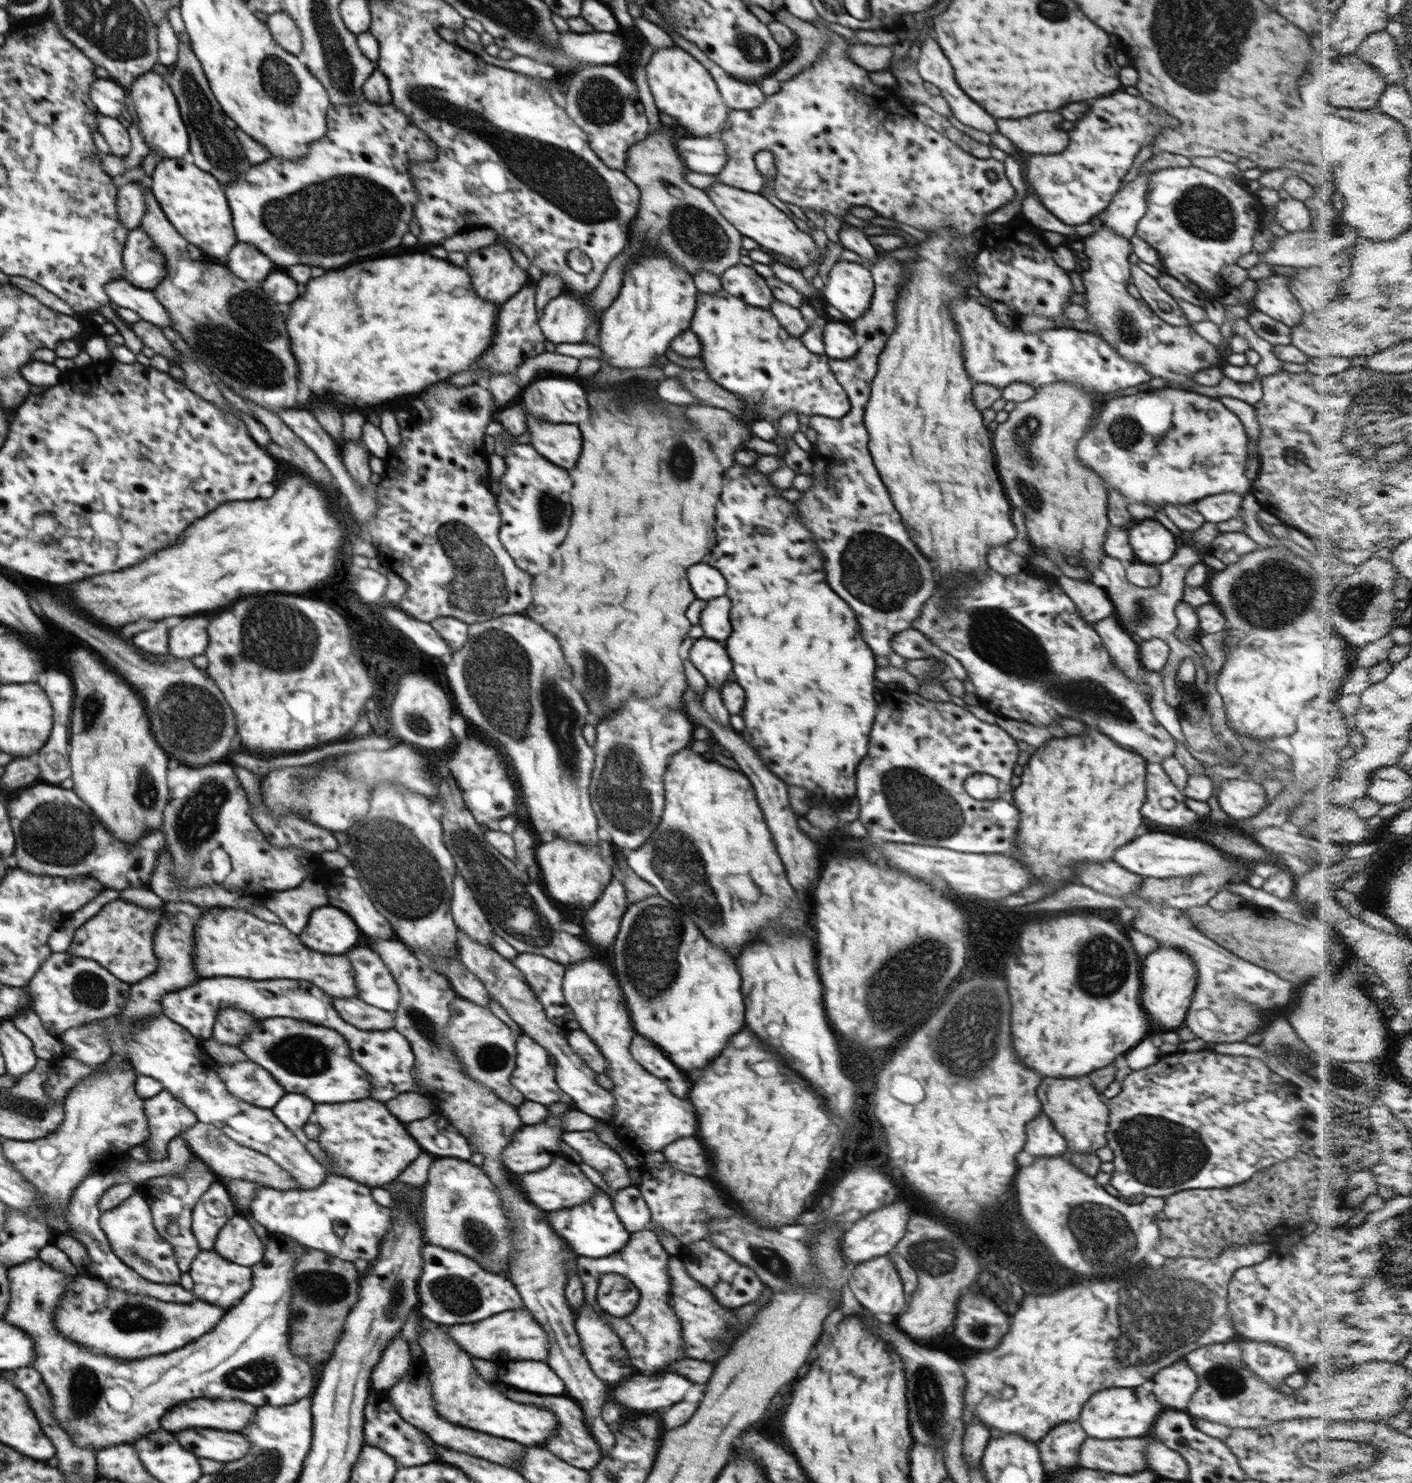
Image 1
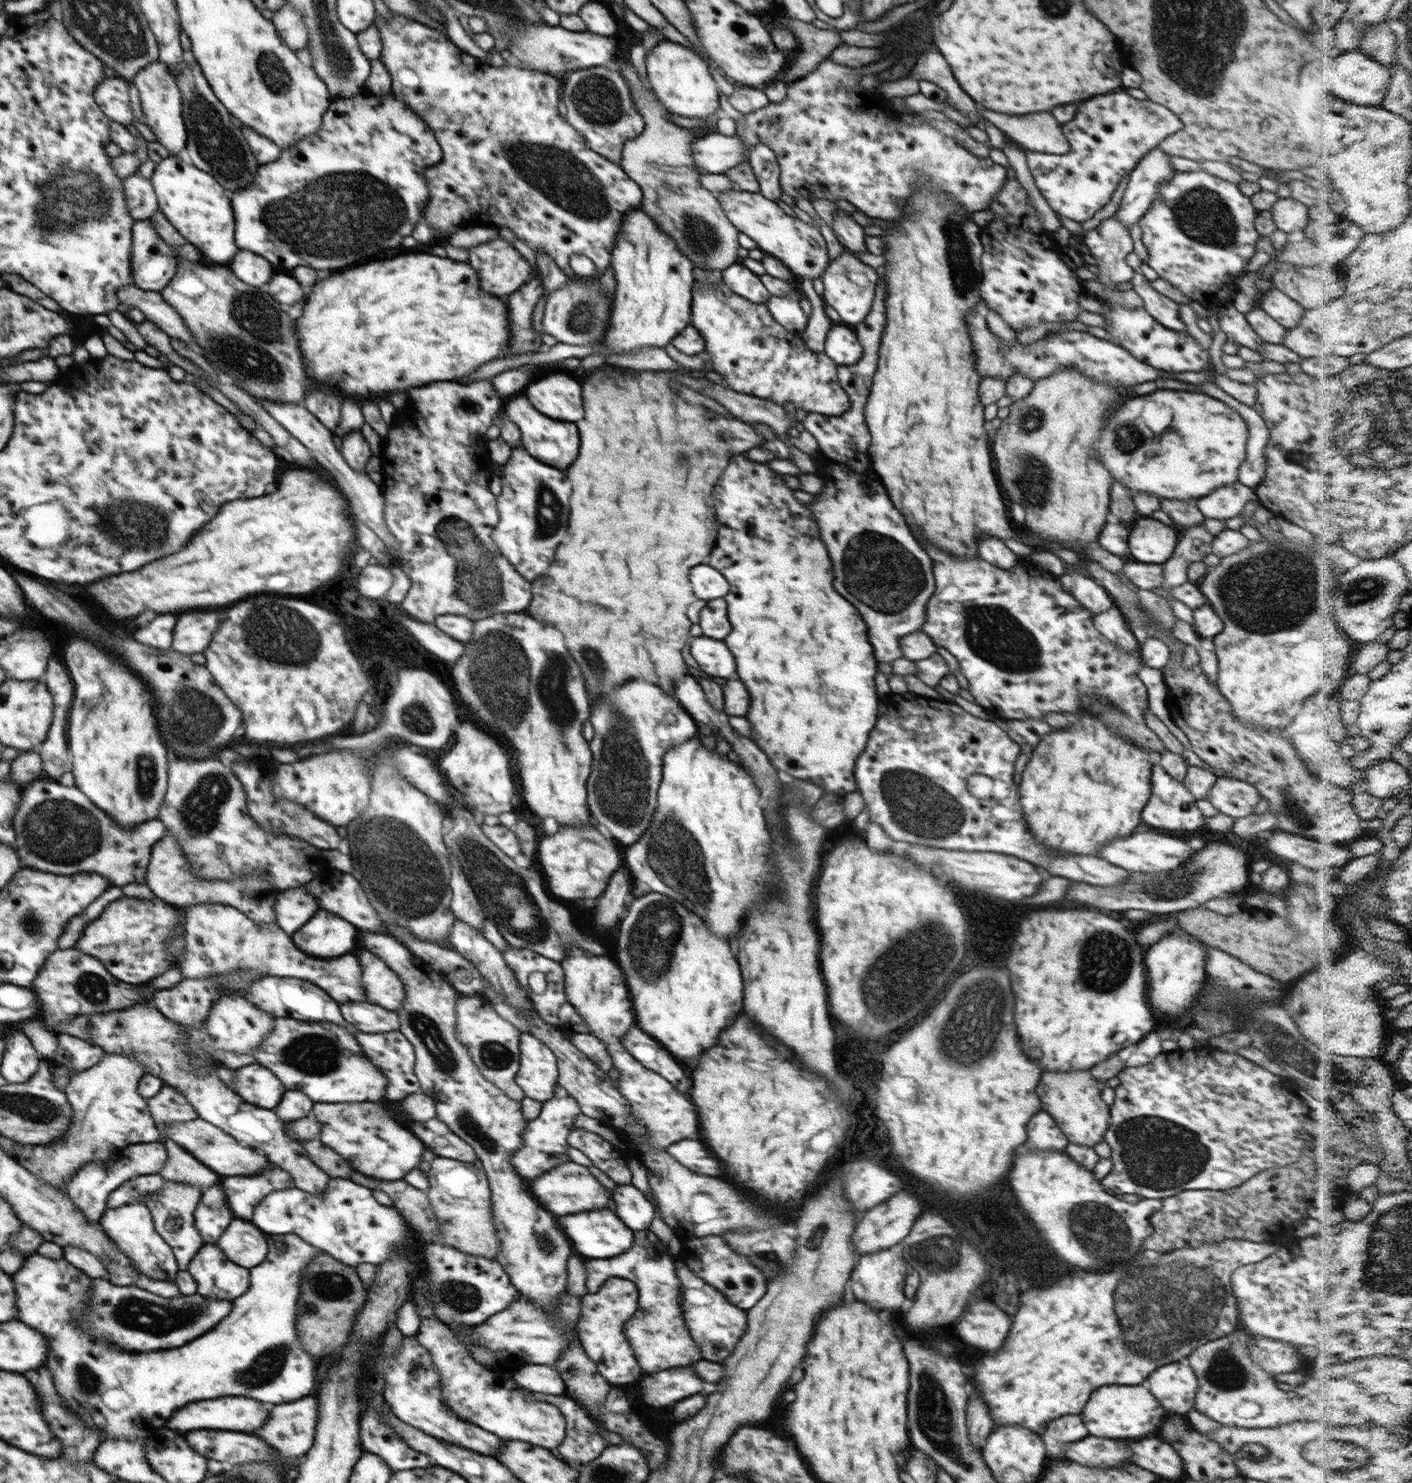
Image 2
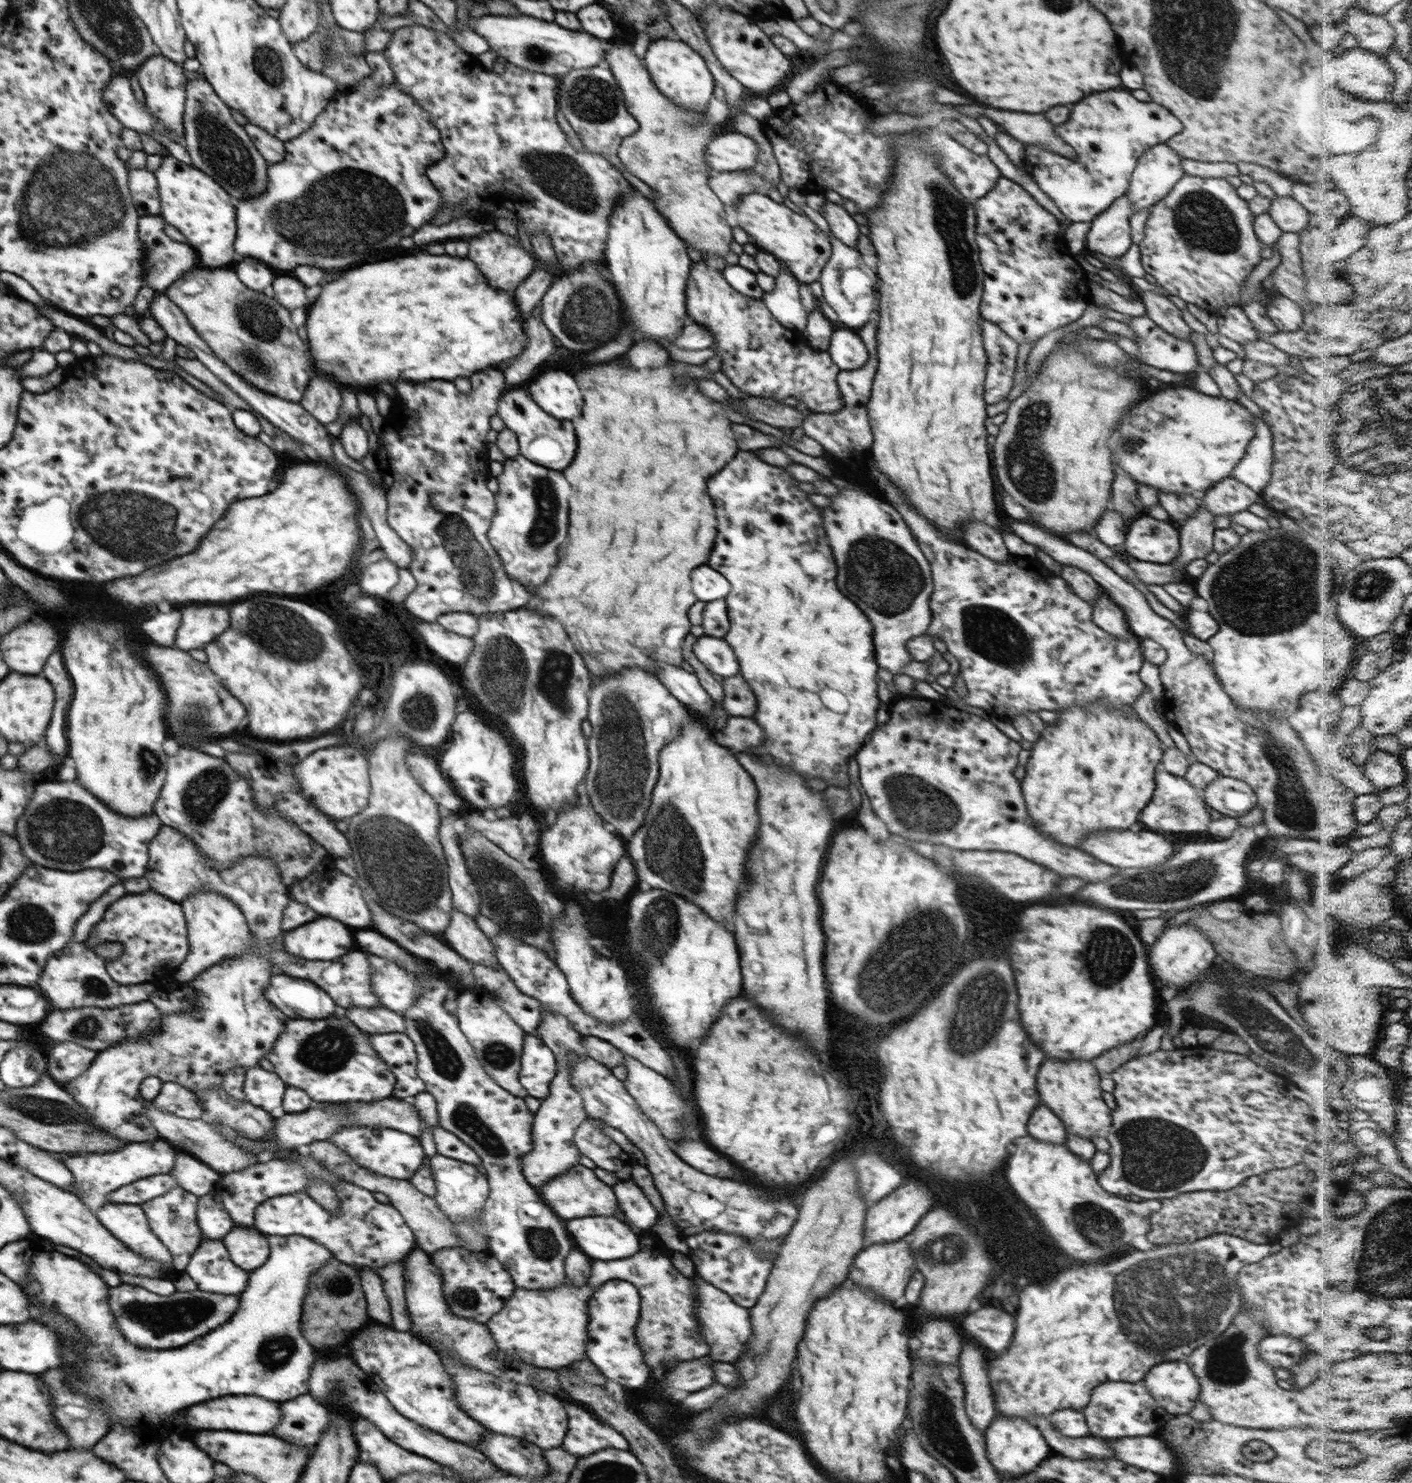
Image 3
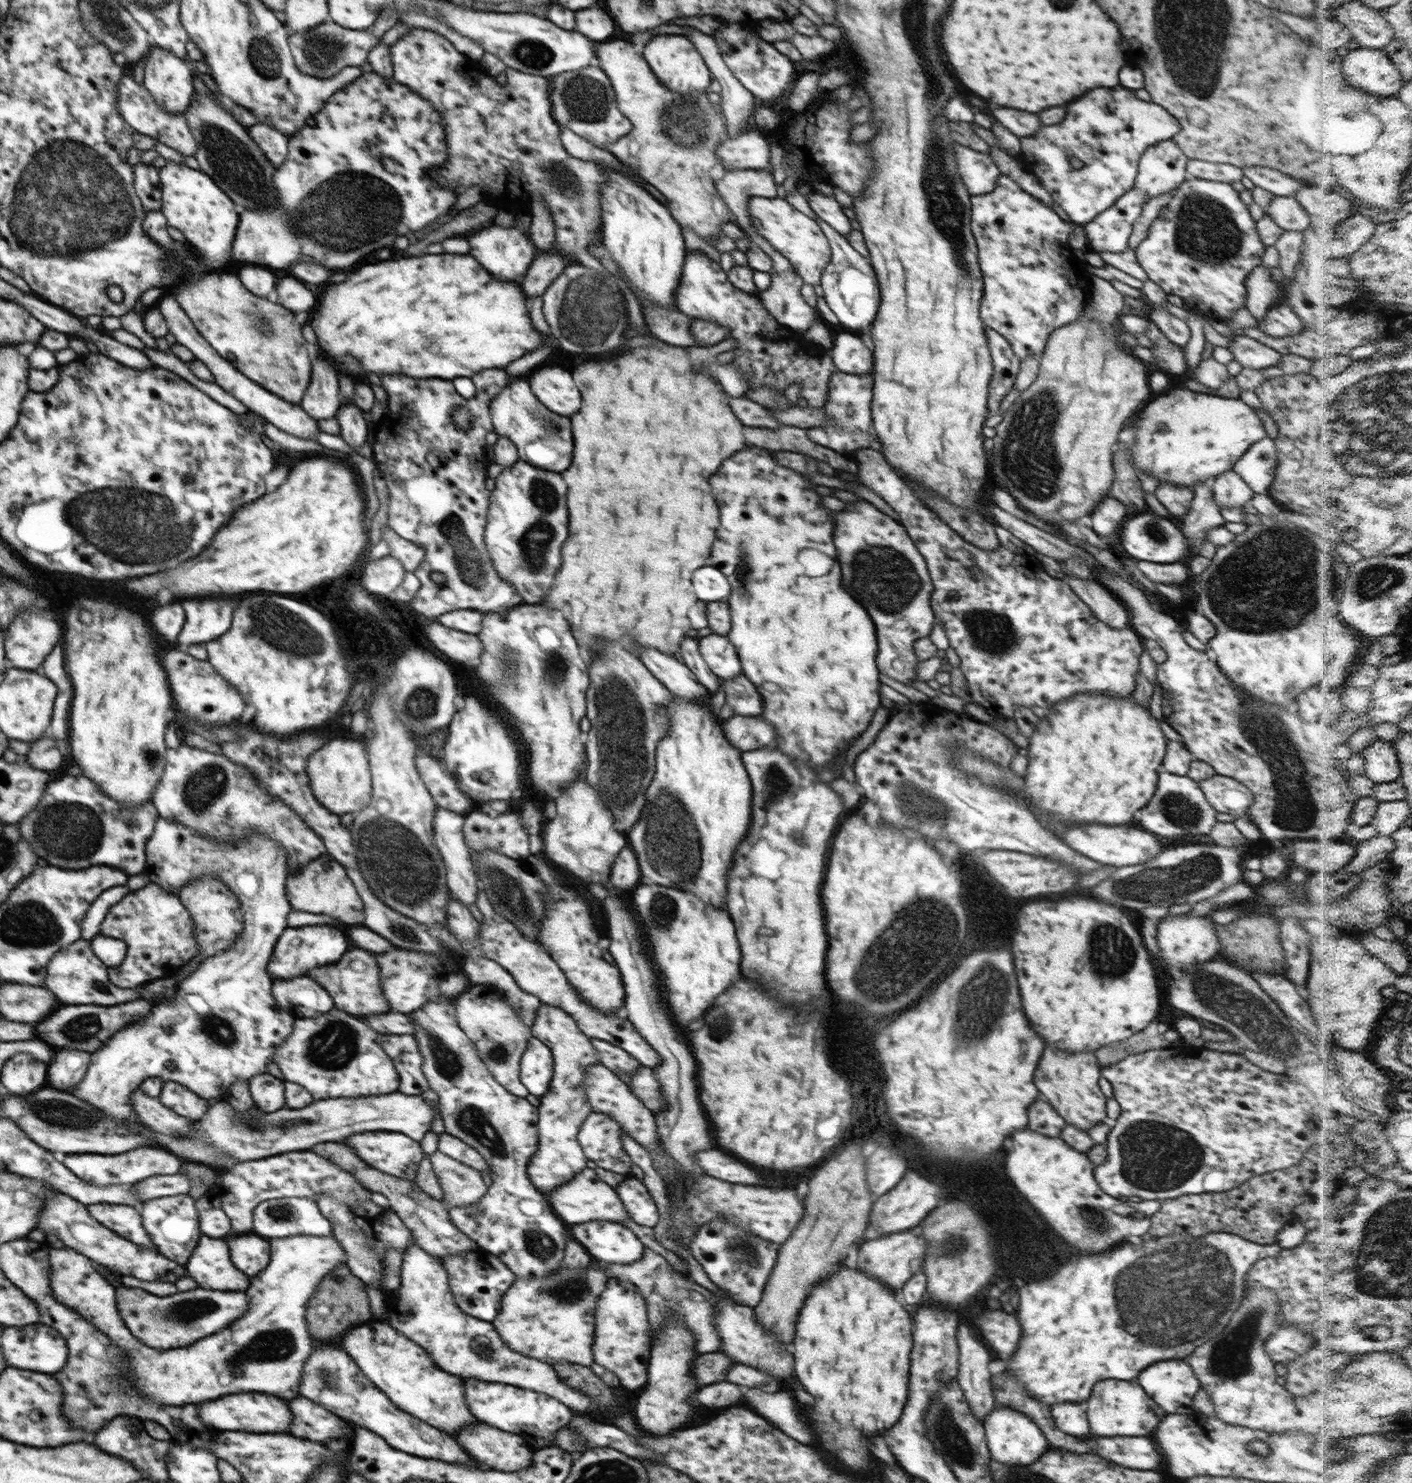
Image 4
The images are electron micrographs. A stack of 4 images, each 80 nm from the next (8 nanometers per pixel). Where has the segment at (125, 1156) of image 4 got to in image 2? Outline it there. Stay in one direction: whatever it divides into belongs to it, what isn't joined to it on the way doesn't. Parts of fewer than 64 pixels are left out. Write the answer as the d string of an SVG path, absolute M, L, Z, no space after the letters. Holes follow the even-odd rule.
M159 1141L153 1143L132 1144L124 1148L123 1152L111 1156L109 1160L100 1162L89 1162L83 1164L73 1180L68 1184L66 1193L73 1199L73 1203L78 1210L90 1222L99 1222L99 1218L104 1214L106 1208L106 1199L118 1185L127 1180L134 1179L138 1176L156 1173L164 1166L168 1155L165 1146Z

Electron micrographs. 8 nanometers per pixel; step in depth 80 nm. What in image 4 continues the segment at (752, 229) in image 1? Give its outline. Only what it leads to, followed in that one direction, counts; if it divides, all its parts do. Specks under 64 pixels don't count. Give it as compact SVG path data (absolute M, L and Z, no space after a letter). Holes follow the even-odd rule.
M778 196L776 198L750 197L748 212L751 227L763 236L774 250L777 250L791 262L794 270L806 284L812 286L821 284L822 271L831 259L831 246L818 222Z

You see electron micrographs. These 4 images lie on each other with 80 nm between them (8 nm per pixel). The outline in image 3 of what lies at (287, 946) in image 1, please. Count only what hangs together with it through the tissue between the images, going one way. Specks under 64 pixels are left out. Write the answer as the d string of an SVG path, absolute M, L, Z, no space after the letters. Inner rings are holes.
M200 891L190 895L181 905L187 922L189 951L173 980L190 983L198 975L202 975L206 969L222 961L234 959L235 956L251 952L255 938L247 925L243 912L228 898L214 891ZM282 935L278 937L276 942L271 944L271 962L275 971L280 970L280 973L286 976L312 981L322 990L325 990L338 1008L342 1009L349 1009L350 1007L373 1009L381 1006L378 997L373 993L371 976L374 971L370 969L370 962L367 956L368 953L355 948L348 954L333 961L306 962L290 958L291 954L283 949Z

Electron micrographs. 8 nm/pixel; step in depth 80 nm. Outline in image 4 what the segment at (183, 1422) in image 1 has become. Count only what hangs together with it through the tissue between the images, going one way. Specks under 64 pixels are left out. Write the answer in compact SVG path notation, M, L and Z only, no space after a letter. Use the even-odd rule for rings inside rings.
M264 1393L233 1394L220 1397L214 1402L199 1403L197 1407L198 1418L216 1431L246 1431L258 1434L286 1433L292 1418L289 1401L286 1398Z

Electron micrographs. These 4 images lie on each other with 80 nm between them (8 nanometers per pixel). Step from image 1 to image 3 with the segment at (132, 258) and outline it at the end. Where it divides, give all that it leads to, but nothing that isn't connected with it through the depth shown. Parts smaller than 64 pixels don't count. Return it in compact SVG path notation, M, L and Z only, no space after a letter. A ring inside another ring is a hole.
M144 216L138 221L138 238L143 246L143 266L145 273L143 284L152 288L157 293L164 293L174 280L178 280L186 270L190 270L196 262L196 252L188 244L178 244L174 240L168 240L164 230L162 230L162 216Z

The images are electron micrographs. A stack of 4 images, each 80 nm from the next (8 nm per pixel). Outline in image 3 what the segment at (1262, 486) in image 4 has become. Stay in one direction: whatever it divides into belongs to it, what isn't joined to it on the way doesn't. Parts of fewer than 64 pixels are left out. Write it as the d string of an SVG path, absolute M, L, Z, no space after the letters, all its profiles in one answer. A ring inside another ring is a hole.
M1253 416L1255 437L1249 442L1244 458L1236 465L1231 477L1261 494L1272 478L1273 434L1262 420Z

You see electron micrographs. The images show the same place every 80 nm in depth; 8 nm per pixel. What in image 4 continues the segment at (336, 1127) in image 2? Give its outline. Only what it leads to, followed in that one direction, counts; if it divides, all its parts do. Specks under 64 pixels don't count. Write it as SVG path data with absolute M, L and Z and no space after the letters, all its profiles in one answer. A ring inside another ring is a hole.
M368 1131L362 1134L352 1134L352 1136L347 1136L342 1142L349 1146L358 1158L367 1162L372 1168L404 1180L415 1180L419 1164L426 1156L419 1142L405 1134L395 1133L394 1131Z

